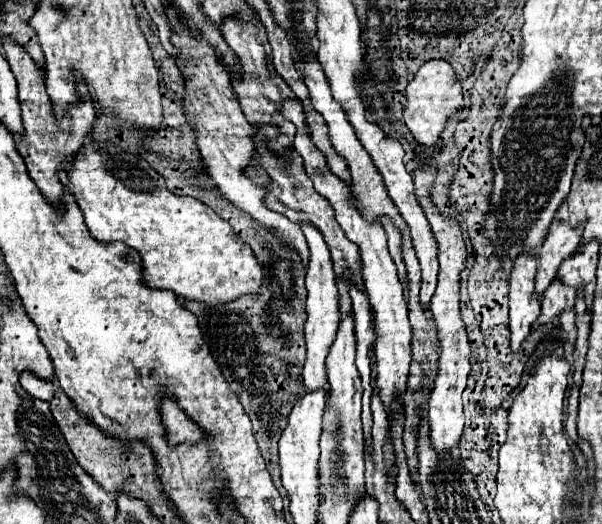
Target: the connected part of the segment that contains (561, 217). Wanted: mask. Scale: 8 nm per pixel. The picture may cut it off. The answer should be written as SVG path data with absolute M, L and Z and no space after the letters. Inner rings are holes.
M568 207L558 209L546 241L538 251L538 273L536 273L536 295L542 297L550 281L556 277L558 267L568 259L580 245L580 229L572 229L568 223Z

